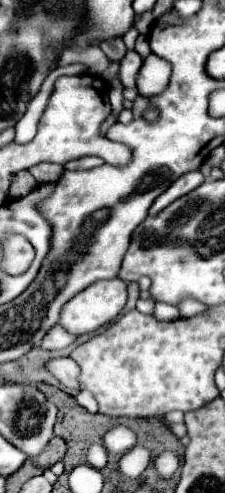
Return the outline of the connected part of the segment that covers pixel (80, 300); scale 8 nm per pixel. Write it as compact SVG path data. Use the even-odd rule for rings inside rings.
M97 281L63 305L59 323L73 335L93 333L99 327L111 323L123 311L125 301L125 281Z

